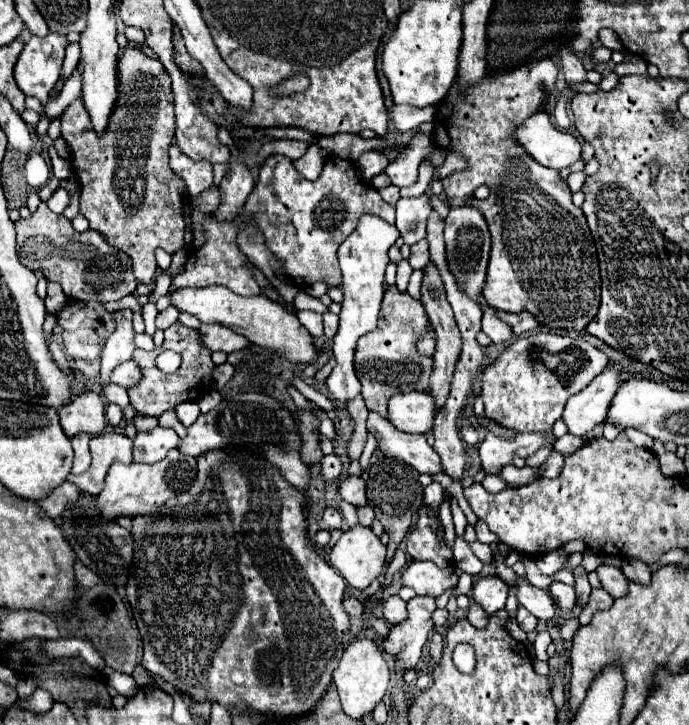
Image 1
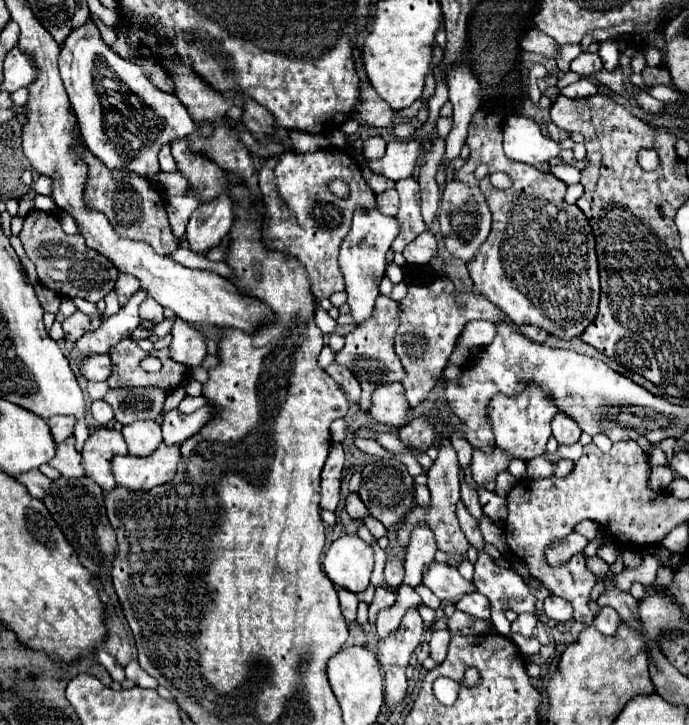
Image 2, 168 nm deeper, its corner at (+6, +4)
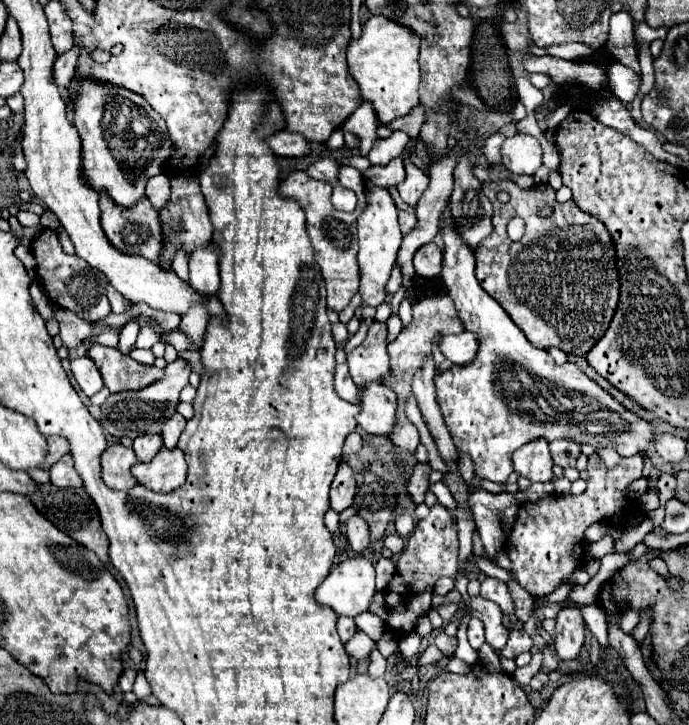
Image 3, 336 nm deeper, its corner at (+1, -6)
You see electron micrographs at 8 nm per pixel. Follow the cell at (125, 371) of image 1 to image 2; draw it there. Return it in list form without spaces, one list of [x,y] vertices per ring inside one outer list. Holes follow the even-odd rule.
[[[95,354],[95,356],[87,356],[81,362],[81,374],[85,380],[91,382],[101,382],[107,380],[111,374],[111,360],[107,354]]]

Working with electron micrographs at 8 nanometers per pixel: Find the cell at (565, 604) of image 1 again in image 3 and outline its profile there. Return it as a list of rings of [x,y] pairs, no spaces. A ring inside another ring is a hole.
[[[562,608],[556,616],[556,652],[562,660],[578,656],[584,642],[584,620],[576,608]]]

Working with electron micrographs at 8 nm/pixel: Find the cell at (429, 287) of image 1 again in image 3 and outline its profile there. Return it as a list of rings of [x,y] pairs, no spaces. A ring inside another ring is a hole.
[[[418,462],[418,464],[414,466],[414,472],[412,472],[410,480],[408,480],[408,492],[410,492],[410,496],[412,496],[412,500],[414,500],[416,504],[420,504],[420,502],[424,500],[424,494],[426,494],[426,490],[428,490],[430,472],[432,472],[430,464]]]

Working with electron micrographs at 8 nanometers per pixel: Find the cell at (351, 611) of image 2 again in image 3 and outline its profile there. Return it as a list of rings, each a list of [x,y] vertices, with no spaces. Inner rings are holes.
[[[340,616],[340,618],[338,618],[338,634],[340,634],[340,638],[342,638],[344,644],[354,636],[356,630],[358,630],[358,628],[356,628],[354,618],[350,618],[350,616]]]

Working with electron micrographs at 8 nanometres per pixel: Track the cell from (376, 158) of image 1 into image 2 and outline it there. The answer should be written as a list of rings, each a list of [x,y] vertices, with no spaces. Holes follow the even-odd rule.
[[[373,136],[373,138],[365,138],[363,140],[363,156],[367,160],[377,160],[385,154],[385,146],[387,142],[381,136]]]

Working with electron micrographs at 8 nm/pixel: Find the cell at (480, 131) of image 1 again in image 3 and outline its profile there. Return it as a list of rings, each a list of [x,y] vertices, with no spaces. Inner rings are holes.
[[[498,180],[484,182],[484,194],[490,198],[494,206],[494,232],[486,238],[486,242],[476,248],[476,278],[480,286],[506,310],[512,322],[526,334],[530,344],[536,348],[556,346],[568,354],[586,354],[608,330],[612,314],[618,304],[618,274],[614,266],[614,250],[612,238],[602,222],[584,214],[574,200],[560,204],[556,200],[556,190],[550,184],[538,184],[530,190],[522,190],[514,180]],[[498,190],[510,194],[510,200],[504,204],[496,198]],[[544,206],[552,206],[552,216],[542,218],[538,210]],[[510,218],[526,220],[526,232],[522,240],[512,242],[506,234],[506,222]]]

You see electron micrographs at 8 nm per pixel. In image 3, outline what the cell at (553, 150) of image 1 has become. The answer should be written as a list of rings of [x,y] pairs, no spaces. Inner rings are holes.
[[[530,134],[506,138],[502,146],[502,162],[514,174],[534,174],[542,166],[542,146]]]

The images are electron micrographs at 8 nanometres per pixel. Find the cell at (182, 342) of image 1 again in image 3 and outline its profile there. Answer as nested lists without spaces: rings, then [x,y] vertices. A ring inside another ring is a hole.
[[[94,344],[88,356],[96,362],[106,388],[116,394],[124,390],[142,390],[164,376],[162,368],[146,366],[122,354],[118,348]]]

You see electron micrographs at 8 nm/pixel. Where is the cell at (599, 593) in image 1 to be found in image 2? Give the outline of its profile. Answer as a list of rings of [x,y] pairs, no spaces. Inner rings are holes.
[[[611,606],[601,608],[599,614],[597,614],[597,618],[593,620],[593,626],[595,626],[599,632],[603,632],[605,636],[615,636],[619,624],[621,624],[621,618],[619,618],[619,614],[617,614]]]

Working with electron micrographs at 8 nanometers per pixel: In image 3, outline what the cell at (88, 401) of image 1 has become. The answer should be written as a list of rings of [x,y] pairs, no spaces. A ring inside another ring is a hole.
[[[48,436],[48,456],[44,460],[44,470],[48,470],[56,460],[60,460],[64,454],[70,452],[70,442],[62,436]]]

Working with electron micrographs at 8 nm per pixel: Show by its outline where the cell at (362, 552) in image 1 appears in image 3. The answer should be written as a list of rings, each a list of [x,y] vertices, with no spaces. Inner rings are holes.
[[[352,556],[342,562],[338,562],[328,578],[318,586],[316,590],[316,600],[320,604],[330,606],[338,616],[358,616],[370,608],[372,596],[374,596],[374,566],[368,558],[364,556]]]

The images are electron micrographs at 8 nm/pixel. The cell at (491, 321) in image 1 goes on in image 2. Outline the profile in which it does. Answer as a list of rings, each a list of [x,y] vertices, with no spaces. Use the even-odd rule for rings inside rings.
[[[487,320],[467,322],[459,340],[455,342],[455,352],[451,354],[451,362],[457,366],[463,366],[463,362],[459,362],[459,356],[467,356],[467,352],[471,352],[477,346],[491,344],[493,338],[495,338],[495,324]]]

